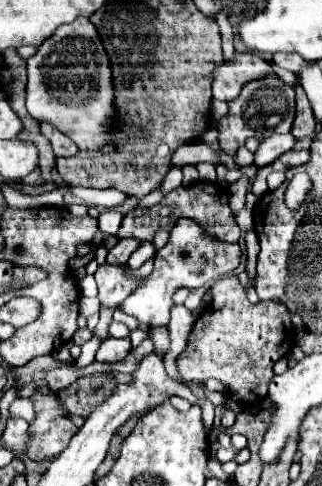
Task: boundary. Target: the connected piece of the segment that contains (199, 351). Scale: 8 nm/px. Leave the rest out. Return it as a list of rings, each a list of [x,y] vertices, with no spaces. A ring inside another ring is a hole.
[[[236,275],[216,281],[210,291],[212,303],[196,319],[188,335],[188,345],[176,359],[176,367],[184,379],[220,379],[242,405],[260,403],[268,395],[268,383],[274,377],[274,361],[284,357],[296,343],[290,313],[276,301],[252,305]]]

